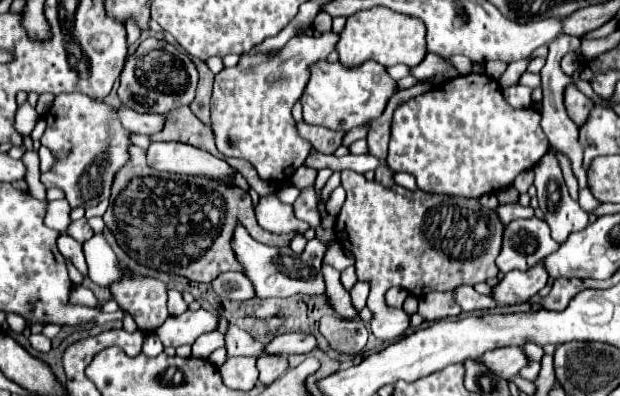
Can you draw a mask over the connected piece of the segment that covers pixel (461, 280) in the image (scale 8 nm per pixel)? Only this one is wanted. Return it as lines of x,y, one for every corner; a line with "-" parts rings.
343,171
341,183
347,199
335,219
335,237
355,255
359,281
367,281
371,287
367,307
373,313
371,331
377,339
391,341
409,329
405,323
387,321
387,289
399,285
415,297
421,297
431,291
451,291
461,285
475,285
497,277
499,269
495,259
497,253
501,253
501,233
505,225
495,215
495,209
479,207
477,213
481,213
489,233
485,239
469,237
463,245
453,237
459,229
459,211
467,209
471,201
443,193
425,193
421,189
409,191
399,185
387,189
377,181
367,181
355,171

